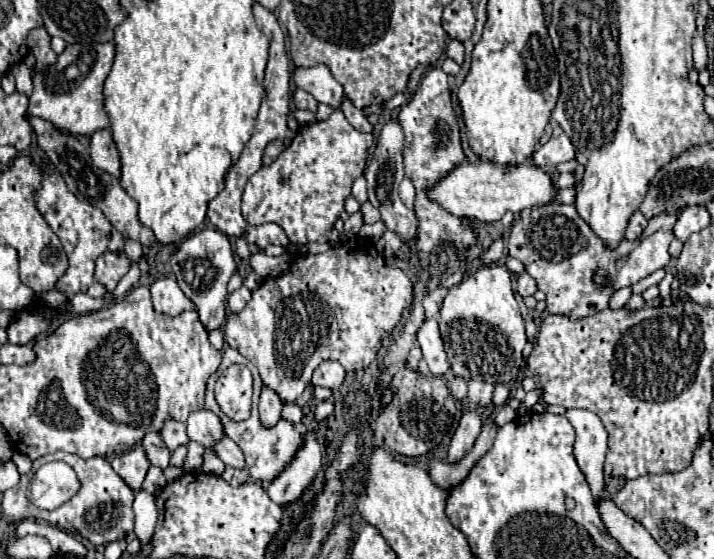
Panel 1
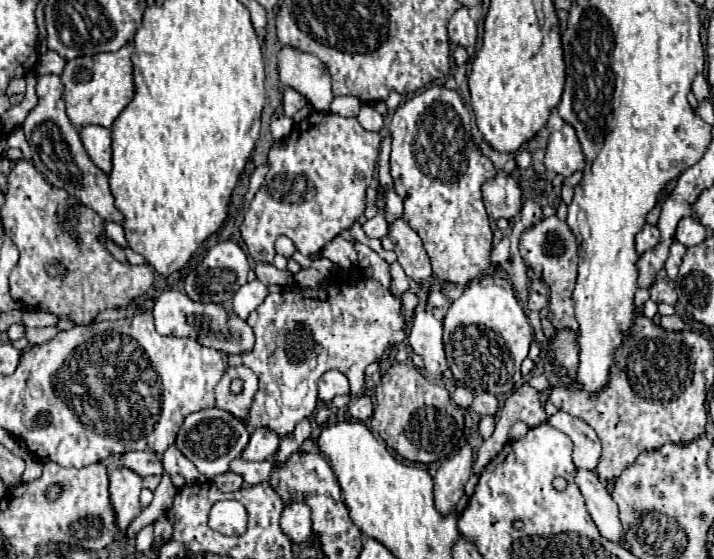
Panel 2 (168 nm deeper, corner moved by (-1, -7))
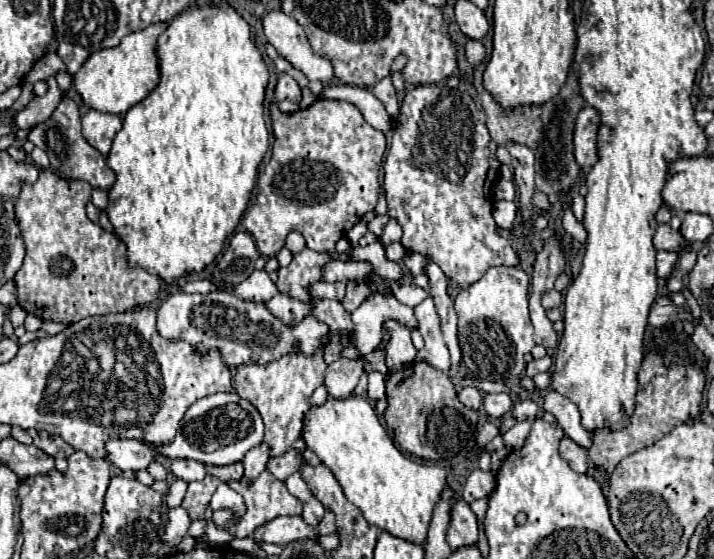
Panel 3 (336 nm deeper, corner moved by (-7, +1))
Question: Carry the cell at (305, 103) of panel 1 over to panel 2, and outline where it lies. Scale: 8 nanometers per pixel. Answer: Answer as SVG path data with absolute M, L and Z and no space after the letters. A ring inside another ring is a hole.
M286 88L284 90L282 106L284 106L284 114L286 116L294 116L304 104L306 104L306 98L302 94L298 94L294 88Z

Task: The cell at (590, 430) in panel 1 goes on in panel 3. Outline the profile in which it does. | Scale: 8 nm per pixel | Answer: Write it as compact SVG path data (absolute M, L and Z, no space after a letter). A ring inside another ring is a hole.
M550 390L544 396L544 410L556 416L556 420L564 428L566 436L572 438L578 446L582 446L586 450L592 446L592 434L582 426L580 410L572 402L568 402L568 398Z

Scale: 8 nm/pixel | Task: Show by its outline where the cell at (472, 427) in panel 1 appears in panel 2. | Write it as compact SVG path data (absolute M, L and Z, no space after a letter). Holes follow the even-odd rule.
M464 446L458 456L446 460L434 476L434 506L440 514L456 510L458 500L464 494L464 484L472 474L472 448Z

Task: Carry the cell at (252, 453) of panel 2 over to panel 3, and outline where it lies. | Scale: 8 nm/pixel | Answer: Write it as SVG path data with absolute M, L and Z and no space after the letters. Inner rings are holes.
M262 442L262 444L256 446L256 448L252 448L252 450L244 456L244 460L242 460L242 464L244 464L244 468L246 468L244 476L246 476L248 480L256 480L256 478L260 476L260 472L266 468L268 458L270 458L270 446L268 446L266 442Z

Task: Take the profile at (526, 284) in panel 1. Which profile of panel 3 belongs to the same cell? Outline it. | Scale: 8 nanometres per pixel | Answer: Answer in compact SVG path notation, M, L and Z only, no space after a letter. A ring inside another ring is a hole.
M550 290L550 292L546 292L546 294L542 296L542 306L544 306L546 310L558 308L560 304L562 304L562 294L560 294L558 290Z

